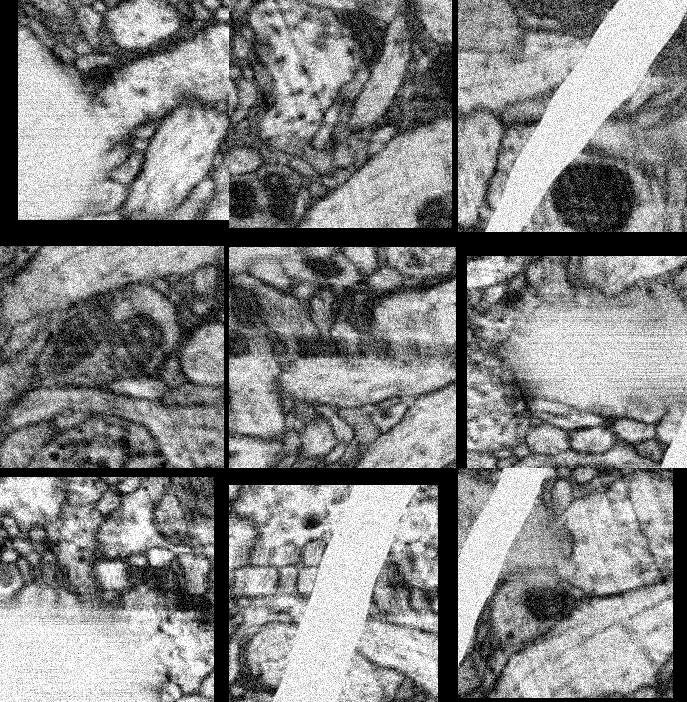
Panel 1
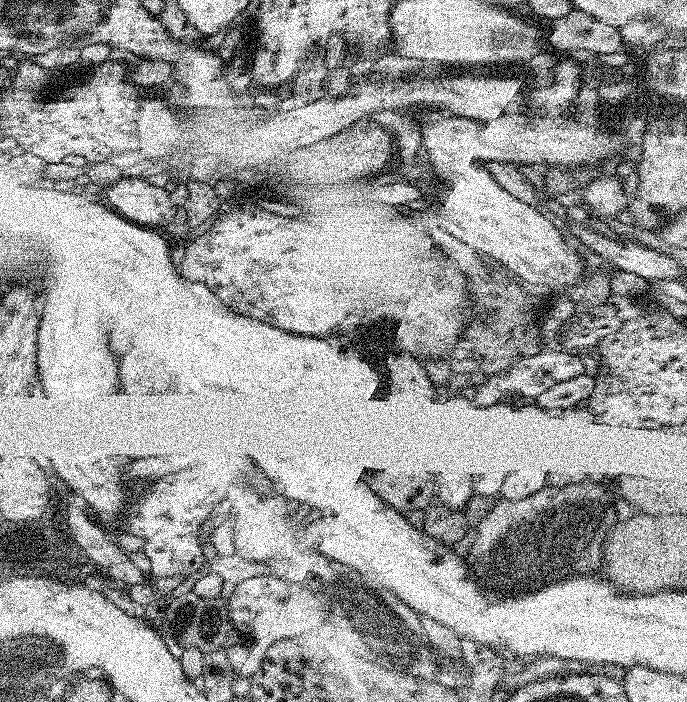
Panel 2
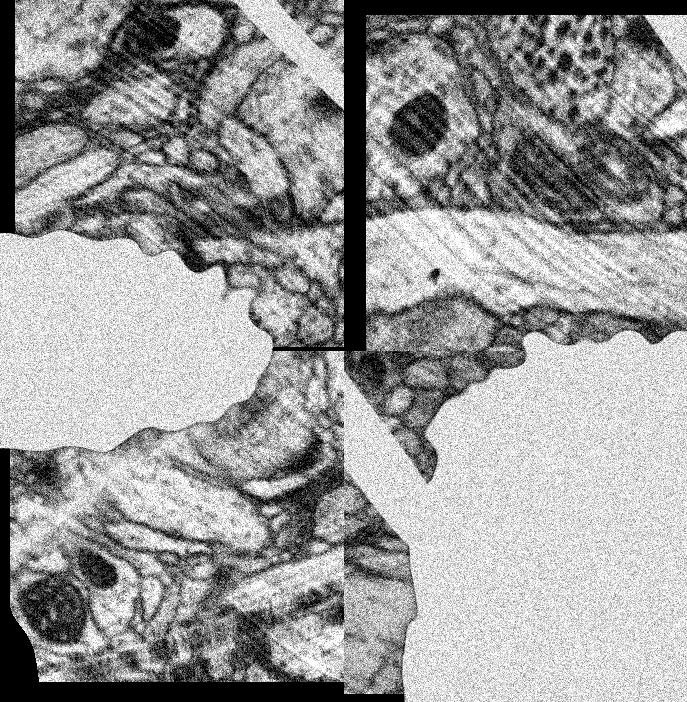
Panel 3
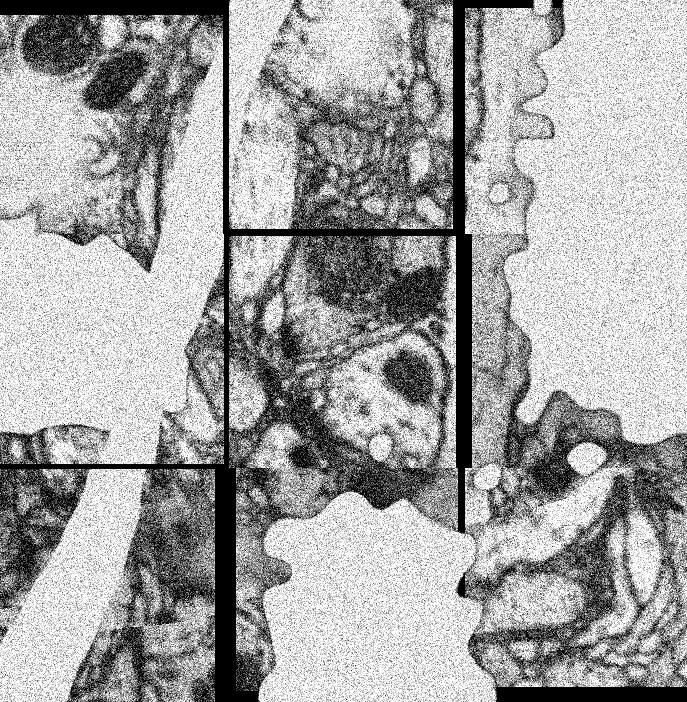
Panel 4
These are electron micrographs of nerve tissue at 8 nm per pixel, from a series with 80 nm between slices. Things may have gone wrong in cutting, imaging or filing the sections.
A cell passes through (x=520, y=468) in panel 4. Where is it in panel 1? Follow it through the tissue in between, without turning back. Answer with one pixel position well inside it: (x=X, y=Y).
(x=107, y=197)

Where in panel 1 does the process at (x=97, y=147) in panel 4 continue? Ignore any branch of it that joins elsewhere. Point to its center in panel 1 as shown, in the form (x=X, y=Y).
(x=319, y=439)

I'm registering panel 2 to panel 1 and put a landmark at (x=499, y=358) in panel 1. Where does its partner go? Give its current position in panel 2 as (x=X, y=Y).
(x=635, y=343)

